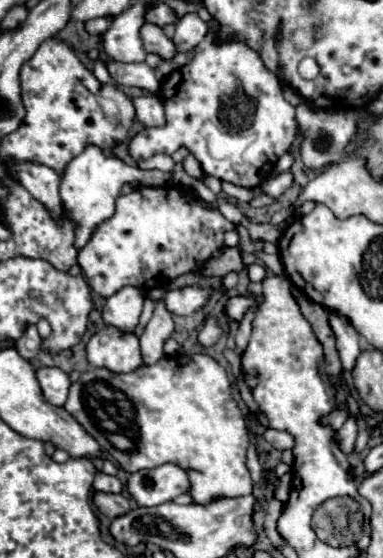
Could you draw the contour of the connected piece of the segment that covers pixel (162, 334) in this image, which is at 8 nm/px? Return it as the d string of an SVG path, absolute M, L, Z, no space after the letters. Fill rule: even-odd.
M159 301L155 305L153 317L149 319L145 331L139 337L141 353L143 353L143 365L155 365L155 361L163 359L163 343L171 337L173 333L173 319L171 313L165 309L165 303Z

